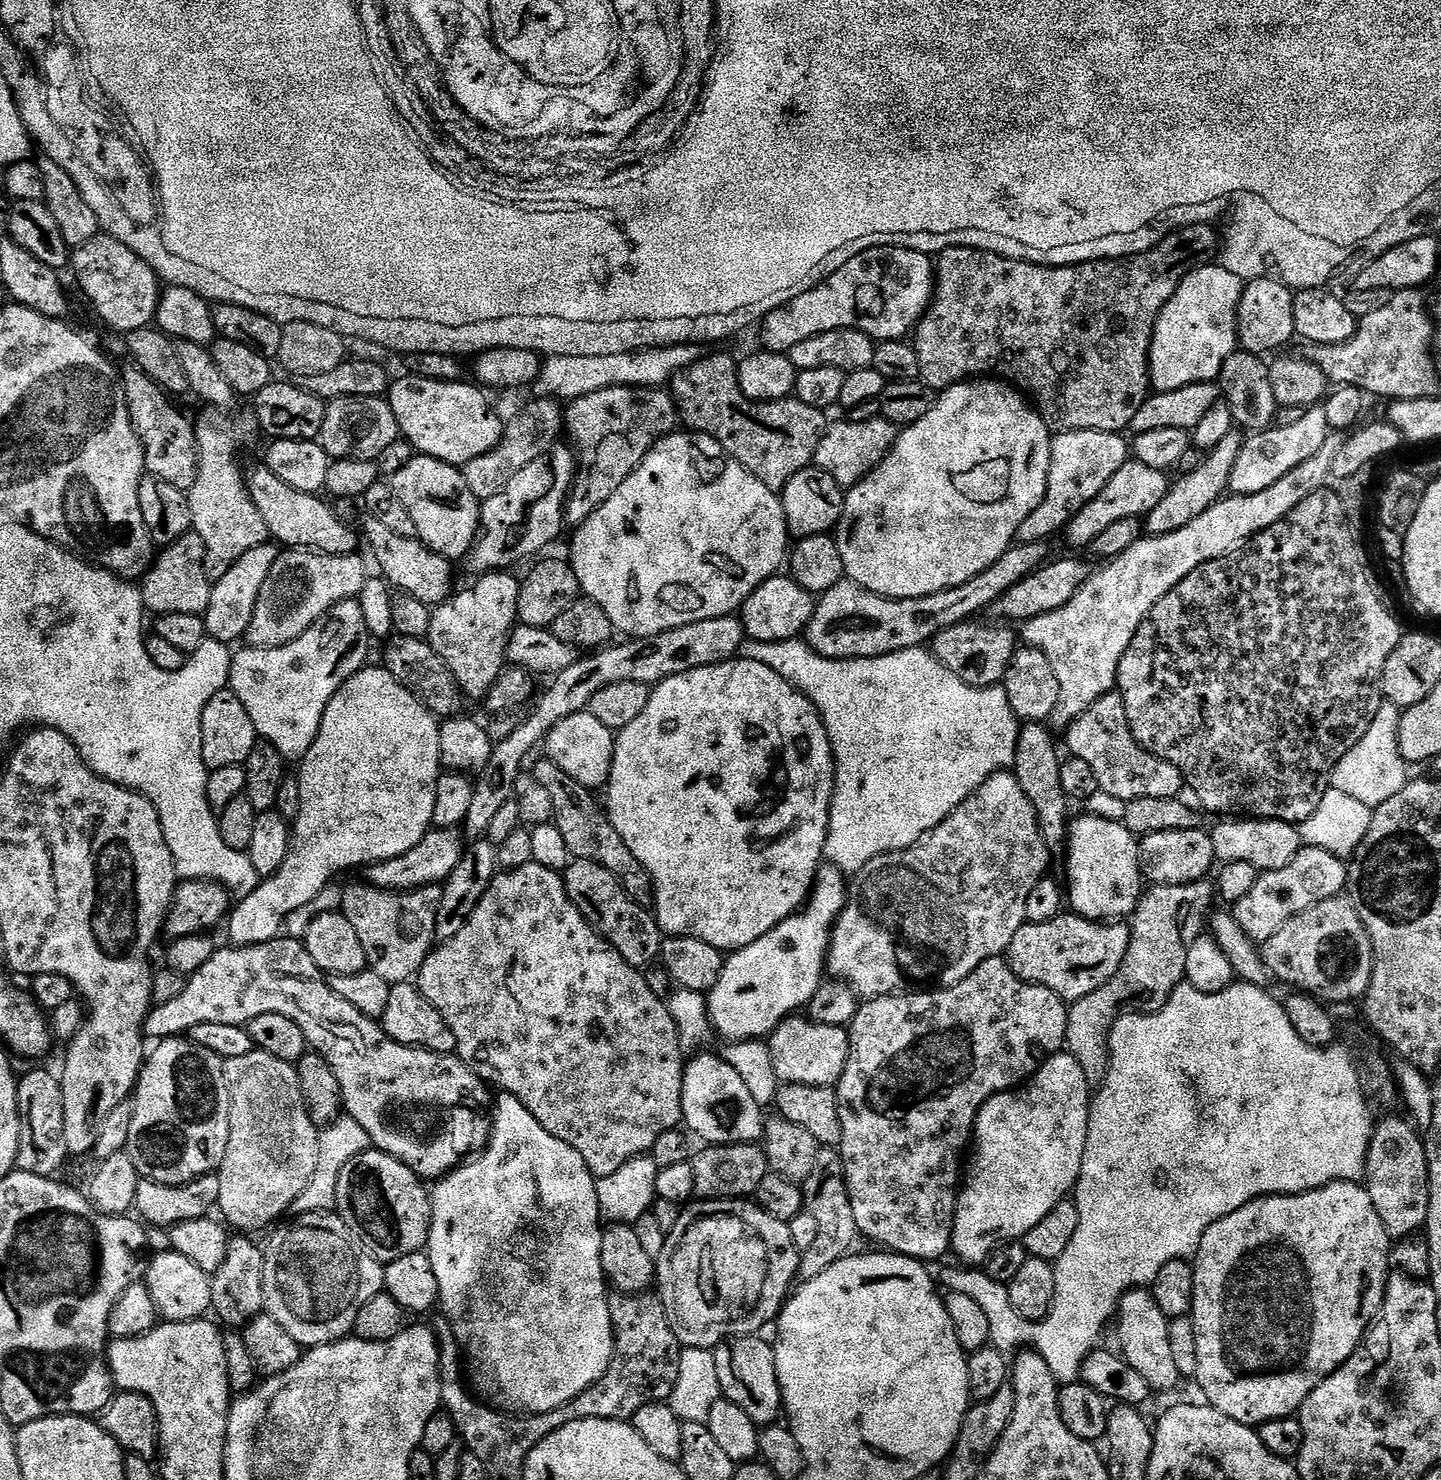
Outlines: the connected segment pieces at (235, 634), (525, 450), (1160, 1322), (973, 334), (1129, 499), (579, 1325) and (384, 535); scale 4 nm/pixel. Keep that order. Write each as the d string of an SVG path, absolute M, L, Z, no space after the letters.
M269 542L262 546L254 546L222 574L212 585L210 606L204 611L204 625L211 639L229 646L235 640L243 641L248 634L250 618L254 618L254 606L258 606L258 594L262 594L262 586L266 586L266 578L270 578L270 570L274 570L274 562L280 557L281 549Z
M533 399L532 405L521 416L516 416L512 421L507 421L504 429L504 437L497 448L491 448L486 454L474 458L468 464L463 465L462 471L466 478L466 486L476 500L486 501L494 498L494 494L502 494L504 487L530 462L541 459L552 448L556 435L561 435L564 427L564 412L561 405L554 400Z
M1147 1287L1133 1288L1120 1297L1118 1315L1114 1320L1114 1328L1120 1335L1119 1351L1124 1360L1146 1378L1153 1393L1172 1392L1182 1378L1178 1374L1178 1365L1174 1362L1174 1353L1170 1351L1169 1319L1158 1310L1158 1302L1154 1302L1151 1291Z
M1191 224L1189 228L1180 228L1172 232L1166 238L1162 238L1162 242L1158 242L1153 248L1137 256L1123 256L1121 260L1093 260L1087 264L1077 264L1067 268L1050 268L1046 264L1011 260L993 252L983 252L981 248L946 249L935 257L936 290L932 293L932 302L925 310L920 323L916 325L914 333L914 347L920 363L920 380L927 384L929 389L943 390L953 388L956 384L963 384L969 378L999 378L1031 397L1040 415L1043 416L1046 426L1053 433L1082 430L1123 433L1131 429L1134 414L1142 410L1145 400L1150 395L1148 355L1158 314L1164 309L1166 302L1174 298L1180 283L1194 269L1207 266L1217 259L1222 236L1217 229L1216 232L1214 229L1212 224Z
M1135 458L1128 459L1122 470L1118 470L1118 474L1110 478L1108 485L1090 503L1082 506L1082 510L1078 510L1076 517L1069 522L1066 529L1069 546L1080 550L1087 549L1088 544L1094 542L1094 538L1098 538L1102 530L1106 530L1106 526L1122 522L1122 518L1147 516L1150 510L1154 510L1154 506L1158 506L1158 502L1162 502L1162 498L1166 498L1170 487L1168 477L1170 476L1167 471L1143 465Z
M507 1094L497 1095L491 1117L492 1134L488 1137L483 1151L473 1155L453 1172L449 1172L431 1189L432 1225L426 1251L430 1258L430 1266L434 1266L434 1274L438 1278L439 1307L444 1308L443 1315L451 1321L450 1327L456 1333L456 1340L460 1343L463 1355L466 1357L466 1368L470 1373L470 1384L475 1395L491 1407L508 1414L549 1412L578 1398L578 1394L582 1394L591 1384L598 1382L598 1378L606 1374L616 1351L608 1305L610 1288L602 1270L604 1228L596 1193L597 1177L593 1176L586 1166L582 1154L566 1146L566 1142L554 1138L554 1134L550 1134L550 1130L541 1126L538 1118L534 1118L534 1114L530 1114L530 1110L526 1110L526 1106L518 1102L518 1098Z
M371 518L366 522L366 540L381 570L379 573L391 587L430 606L441 604L451 596L454 590L454 587L452 588L453 561L430 551L415 537L404 539L400 535L394 535L382 522Z

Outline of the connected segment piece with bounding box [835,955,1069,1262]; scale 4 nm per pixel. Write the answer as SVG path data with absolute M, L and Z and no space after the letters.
M1003 955L992 956L986 962L982 962L982 966L978 966L978 970L971 972L966 978L962 978L962 982L958 982L953 988L937 988L935 990L908 990L903 994L893 994L890 996L877 996L868 998L857 1007L856 1016L852 1019L848 1028L848 1041L850 1042L850 1054L846 1058L846 1070L842 1070L842 1078L839 1084L835 1085L836 1097L840 1100L840 1117L842 1118L842 1138L838 1145L838 1151L842 1162L844 1163L844 1181L848 1187L850 1194L850 1206L854 1210L854 1222L856 1223L857 1233L861 1237L864 1236L868 1240L873 1240L873 1245L879 1246L881 1249L897 1253L902 1256L908 1256L912 1260L921 1262L929 1262L928 1260L940 1260L944 1255L949 1255L952 1246L952 1223L954 1222L954 1214L956 1213L956 1198L958 1189L962 1184L962 1161L965 1159L966 1153L970 1148L970 1141L973 1139L976 1131L976 1119L982 1110L984 1103L992 1096L997 1096L1000 1092L1011 1092L1014 1088L1019 1088L1021 1084L1027 1082L1029 1078L1044 1064L1049 1056L1056 1055L1065 1047L1064 1039L1066 1038L1066 1026L1068 1025L1069 1005L1058 994L1054 994L1054 990L1043 988L1041 984L1028 984L1022 978L1018 978L1018 974L1014 974L1014 970L1008 965L1007 959Z

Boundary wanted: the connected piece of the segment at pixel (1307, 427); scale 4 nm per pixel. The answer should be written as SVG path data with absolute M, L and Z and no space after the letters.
M1323 406L1307 409L1305 418L1294 426L1249 435L1234 466L1234 474L1230 474L1227 491L1233 496L1245 496L1258 494L1258 490L1266 490L1266 486L1274 486L1274 482L1278 482L1278 478L1283 478L1285 474L1290 474L1294 466L1302 466L1306 458L1314 458L1314 454L1322 450L1328 435L1330 429Z

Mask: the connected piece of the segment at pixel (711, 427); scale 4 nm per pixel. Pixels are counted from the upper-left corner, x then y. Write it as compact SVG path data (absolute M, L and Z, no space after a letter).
M720 352L717 356L705 354L700 361L682 369L670 381L672 399L675 400L679 419L685 429L698 432L701 436L709 436L718 441L729 456L733 456L750 474L754 474L767 488L782 490L798 470L809 467L815 461L818 442L824 437L826 427L825 413L814 406L806 406L806 402L789 398L774 402L754 402L742 394L742 386L738 386L736 373L737 357L727 356Z

